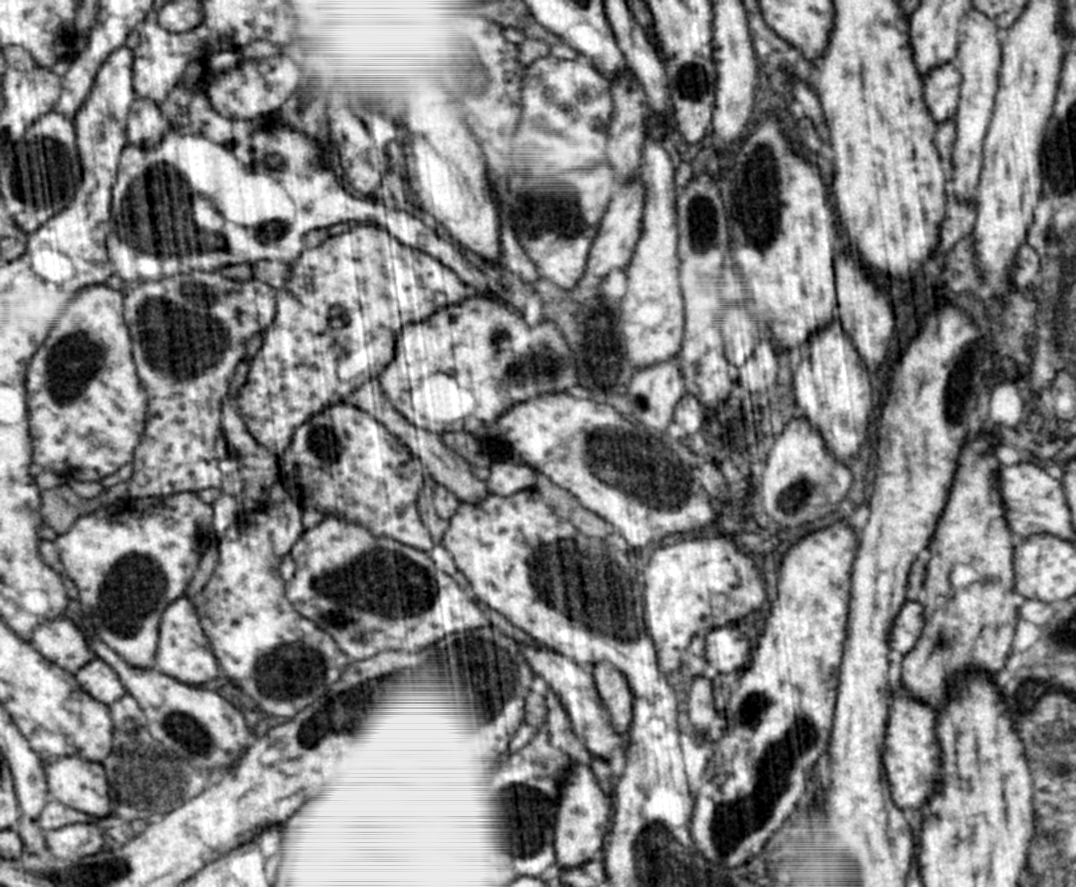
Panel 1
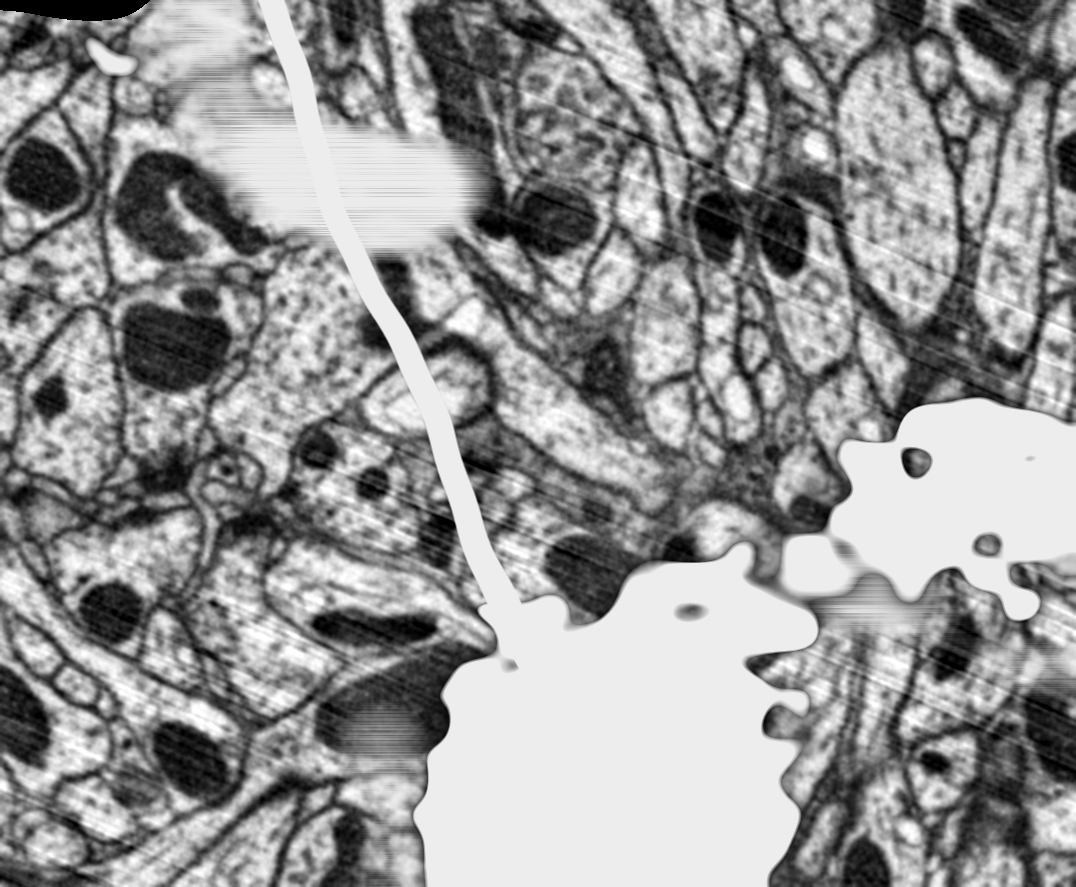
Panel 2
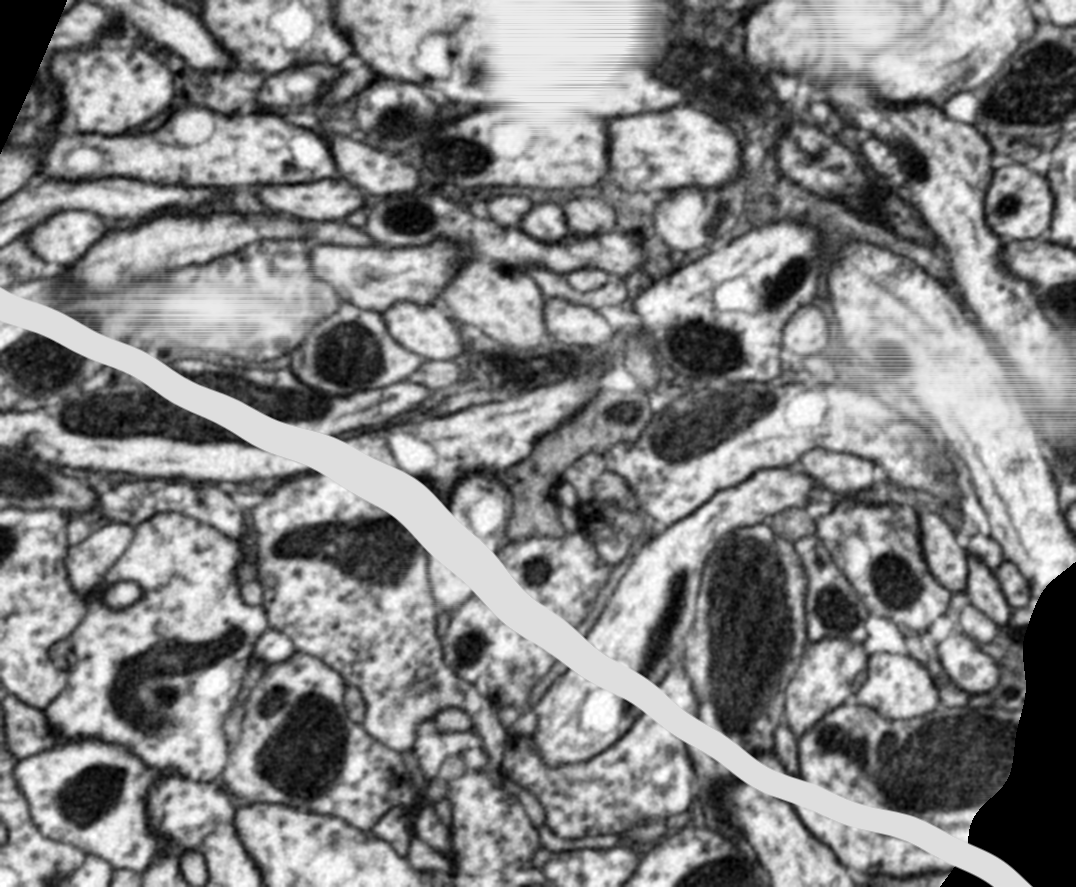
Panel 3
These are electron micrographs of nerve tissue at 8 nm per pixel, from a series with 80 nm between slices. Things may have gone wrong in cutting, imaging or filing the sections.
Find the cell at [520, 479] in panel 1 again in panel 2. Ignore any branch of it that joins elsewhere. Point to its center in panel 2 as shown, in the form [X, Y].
[515, 484]

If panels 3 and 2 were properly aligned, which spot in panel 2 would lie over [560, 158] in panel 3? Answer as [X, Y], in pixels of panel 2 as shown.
[811, 344]

